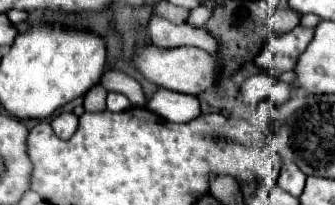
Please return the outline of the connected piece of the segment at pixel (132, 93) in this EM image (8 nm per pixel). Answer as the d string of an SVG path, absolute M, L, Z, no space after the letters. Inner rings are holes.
M107 71L107 73L103 73L103 77L101 77L101 85L103 85L107 91L123 93L123 95L133 103L133 107L145 105L145 103L147 103L147 99L143 97L141 85L139 85L133 77L125 75L125 73Z

